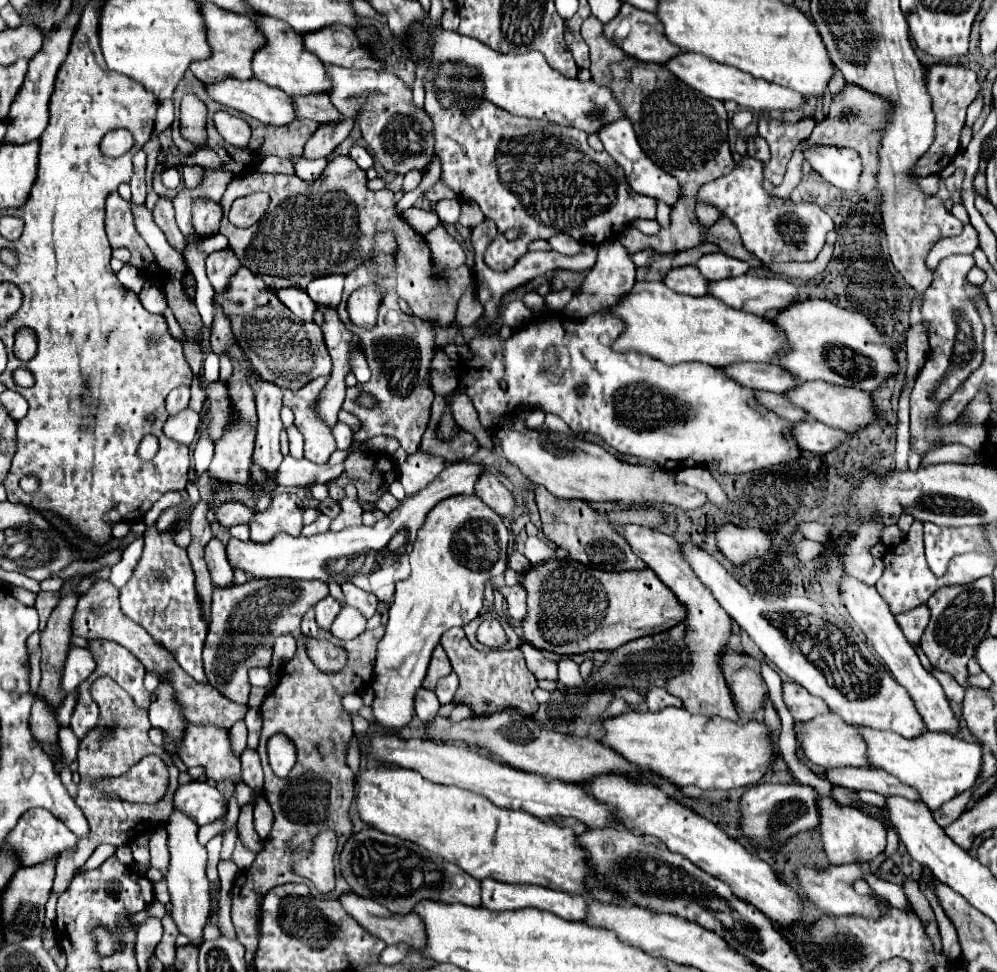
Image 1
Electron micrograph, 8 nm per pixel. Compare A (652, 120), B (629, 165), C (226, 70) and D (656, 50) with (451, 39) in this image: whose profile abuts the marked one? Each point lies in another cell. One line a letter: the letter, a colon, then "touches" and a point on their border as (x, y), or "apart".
A: touches (613, 94)
B: touches (610, 123)
C: apart
D: apart

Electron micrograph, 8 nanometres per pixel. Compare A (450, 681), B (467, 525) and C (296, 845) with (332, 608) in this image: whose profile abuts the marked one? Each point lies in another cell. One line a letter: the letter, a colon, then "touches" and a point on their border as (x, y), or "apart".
A: apart
B: apart
C: touches (316, 623)

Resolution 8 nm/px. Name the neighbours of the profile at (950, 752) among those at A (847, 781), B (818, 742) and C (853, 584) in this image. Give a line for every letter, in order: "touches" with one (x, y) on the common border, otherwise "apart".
A: touches (899, 780)
B: touches (866, 743)
C: touches (939, 732)

